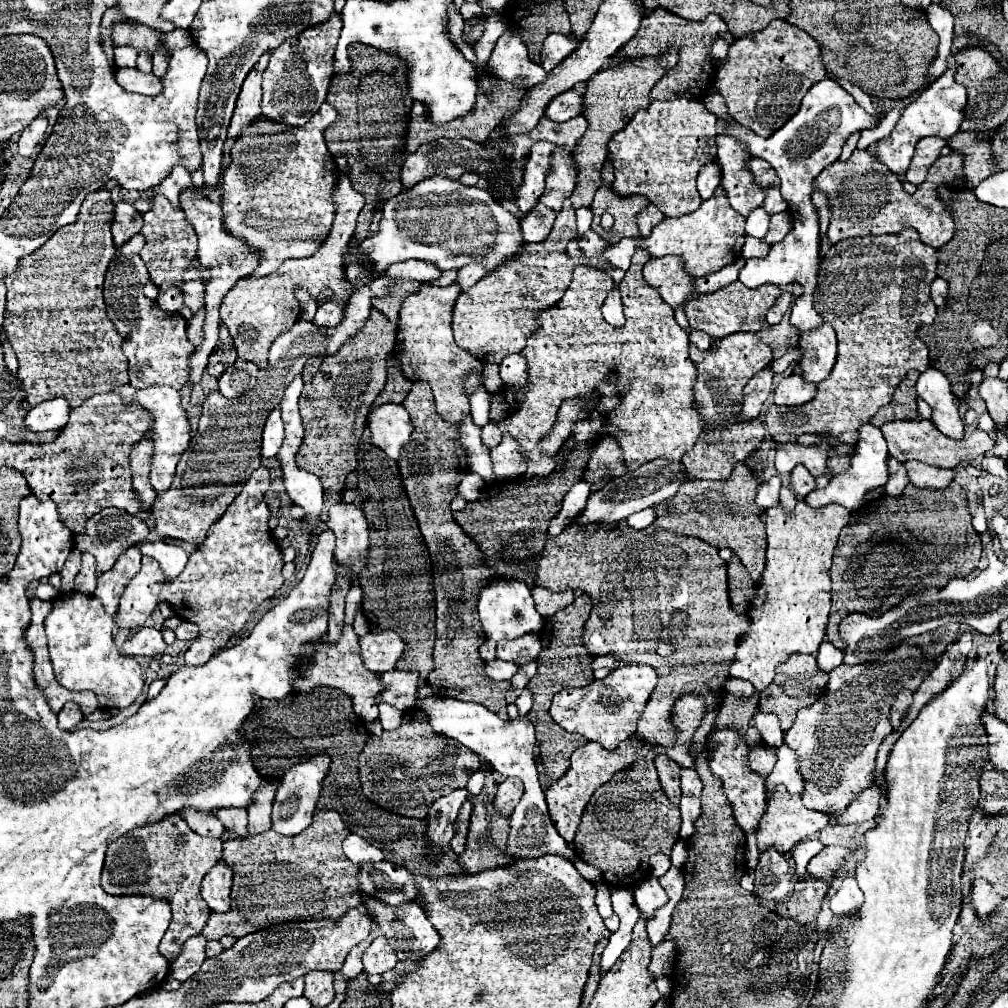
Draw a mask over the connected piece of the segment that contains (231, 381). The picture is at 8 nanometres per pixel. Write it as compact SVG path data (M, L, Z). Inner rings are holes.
M238 357L236 363L230 365L218 379L218 391L224 397L240 397L256 385L256 375L258 375L258 367Z

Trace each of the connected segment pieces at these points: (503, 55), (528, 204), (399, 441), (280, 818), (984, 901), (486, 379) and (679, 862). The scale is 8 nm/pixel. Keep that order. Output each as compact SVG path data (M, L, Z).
M506 31L488 61L490 73L498 79L512 83L524 93L546 81L548 73L528 57L528 47L518 31Z
M538 141L532 147L530 159L524 169L522 185L514 193L514 203L524 215L536 207L540 195L544 193L544 179L550 169L550 155L552 155L552 145L548 145L548 141Z
M380 405L368 415L368 429L372 445L382 449L390 459L400 457L400 449L408 443L412 433L410 415L402 405Z
M318 753L310 759L306 759L304 763L298 763L294 767L290 767L280 785L278 785L278 793L276 793L276 801L274 801L274 811L272 811L272 831L280 833L280 835L298 835L302 833L310 821L312 821L312 813L316 809L318 797L322 793L322 781L326 777L330 769L330 757L326 753Z
M986 879L972 881L972 907L980 919L988 919L990 915L994 915L1002 901L1004 897L998 895Z
M486 363L484 365L484 371L482 371L482 385L484 389L488 389L488 393L498 393L502 391L502 379L500 379L500 373L498 373L498 365L492 365L492 363Z
M678 839L676 845L674 845L674 849L672 849L672 855L670 855L672 865L674 865L674 867L682 867L682 865L686 863L686 855L688 855L686 841L684 841L684 839Z

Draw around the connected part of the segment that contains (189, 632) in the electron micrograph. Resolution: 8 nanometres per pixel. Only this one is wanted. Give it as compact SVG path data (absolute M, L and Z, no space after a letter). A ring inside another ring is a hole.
M182 621L182 625L176 627L174 635L176 635L176 639L196 639L198 637L198 625L190 623L190 621Z

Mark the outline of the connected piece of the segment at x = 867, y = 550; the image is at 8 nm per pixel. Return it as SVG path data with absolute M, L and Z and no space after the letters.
M954 481L948 489L922 489L910 483L898 497L880 497L862 505L842 529L830 569L832 611L826 629L830 643L844 649L838 625L846 615L880 615L928 587L946 587L950 579L976 571L980 555L980 535L972 527L966 497Z

